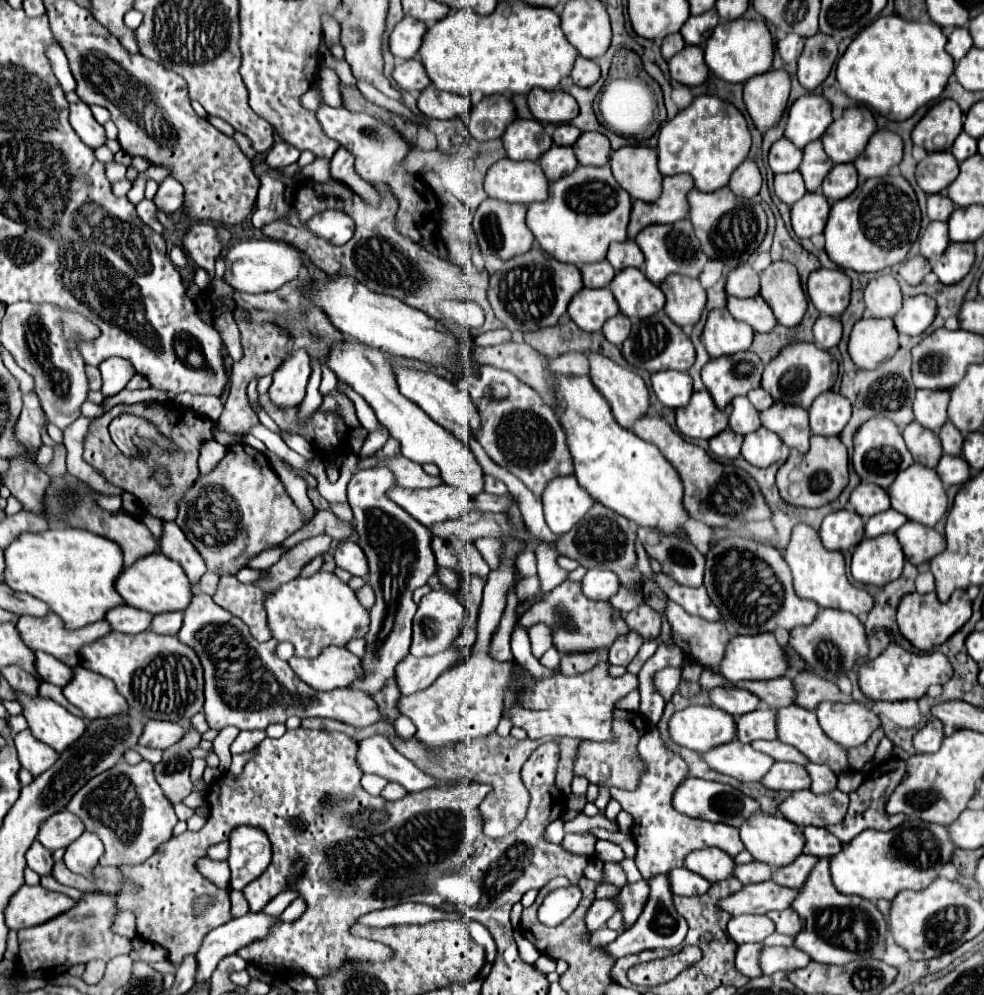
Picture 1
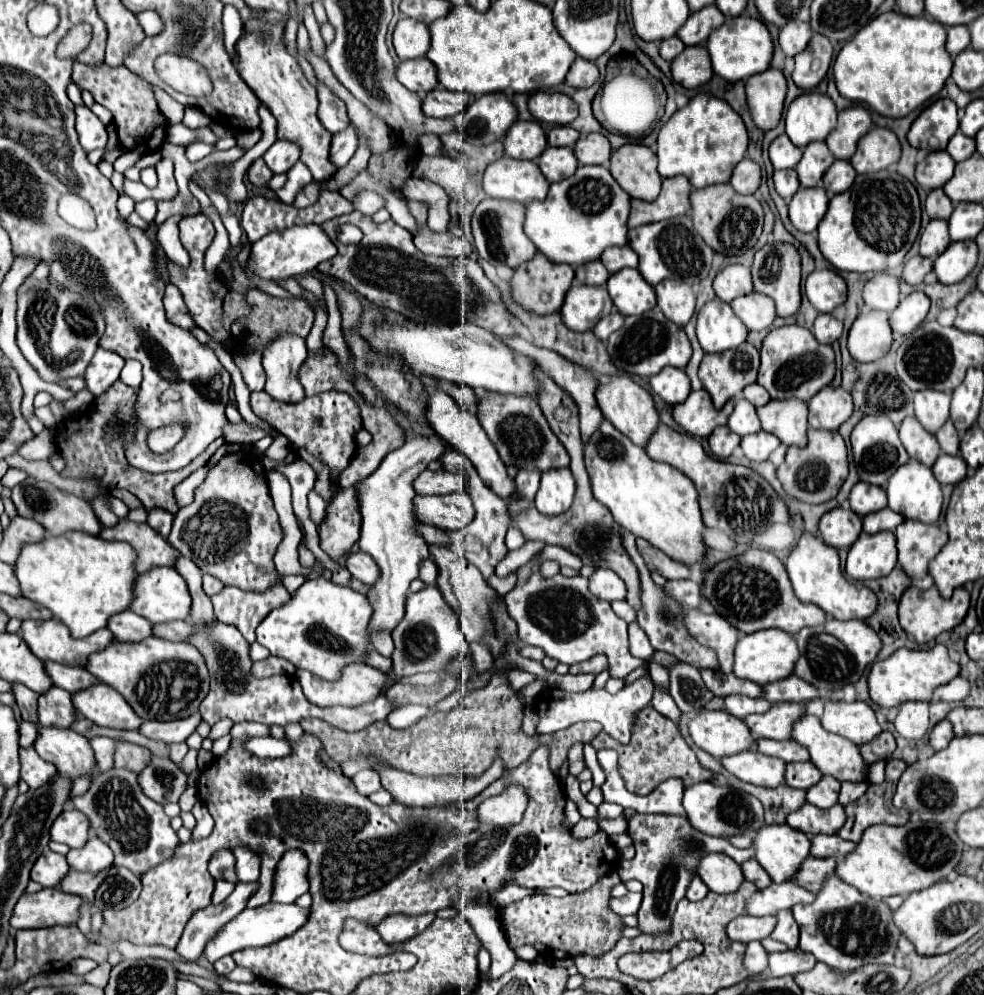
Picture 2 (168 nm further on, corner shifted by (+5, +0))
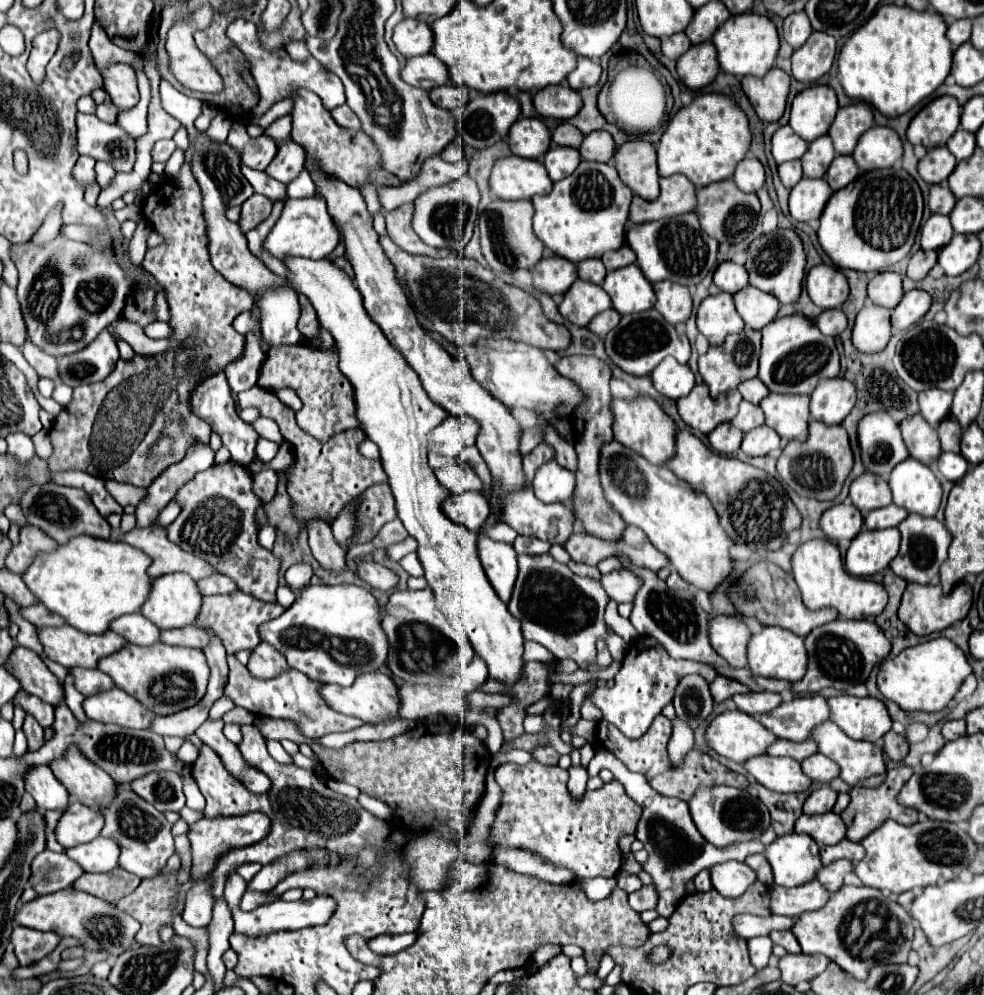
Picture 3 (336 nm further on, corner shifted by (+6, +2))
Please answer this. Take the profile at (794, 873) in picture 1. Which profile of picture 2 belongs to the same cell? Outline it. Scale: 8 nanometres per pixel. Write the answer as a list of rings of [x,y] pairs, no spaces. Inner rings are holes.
[[[809,856],[801,870],[795,874],[795,882],[803,888],[807,888],[809,892],[817,894],[817,890],[821,890],[821,882],[825,882],[825,878],[829,874],[835,872],[837,860],[835,858],[813,858]]]

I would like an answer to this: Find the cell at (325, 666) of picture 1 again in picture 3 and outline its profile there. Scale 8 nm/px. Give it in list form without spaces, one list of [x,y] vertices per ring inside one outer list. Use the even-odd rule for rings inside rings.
[[[380,670],[360,674],[356,678],[356,682],[348,688],[342,688],[342,686],[336,686],[336,684],[324,684],[320,688],[320,696],[332,710],[348,714],[348,716],[356,716],[356,718],[360,718],[362,722],[368,722],[368,724],[376,724],[376,722],[382,722],[386,718],[398,716],[398,706],[400,706],[398,686],[394,684],[394,680],[388,674],[384,674]]]

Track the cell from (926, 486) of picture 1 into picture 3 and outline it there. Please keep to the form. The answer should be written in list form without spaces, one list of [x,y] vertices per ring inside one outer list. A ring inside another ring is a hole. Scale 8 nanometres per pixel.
[[[906,458],[904,462],[896,464],[888,484],[894,504],[908,510],[910,514],[934,516],[938,512],[942,486],[932,468],[920,464],[918,460]]]

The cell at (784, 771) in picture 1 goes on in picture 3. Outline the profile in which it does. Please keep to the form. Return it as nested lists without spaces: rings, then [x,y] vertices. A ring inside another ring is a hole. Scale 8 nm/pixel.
[[[812,754],[810,758],[806,758],[802,762],[802,772],[812,780],[812,782],[820,782],[826,784],[830,780],[834,780],[840,772],[840,768],[836,768],[836,762],[828,760],[826,756],[820,754]]]

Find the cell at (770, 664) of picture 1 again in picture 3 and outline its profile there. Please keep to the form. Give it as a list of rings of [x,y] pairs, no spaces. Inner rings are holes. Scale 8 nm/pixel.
[[[766,626],[762,632],[752,634],[748,640],[748,668],[754,676],[798,682],[806,672],[806,664],[808,656],[804,652],[804,640],[780,626]]]

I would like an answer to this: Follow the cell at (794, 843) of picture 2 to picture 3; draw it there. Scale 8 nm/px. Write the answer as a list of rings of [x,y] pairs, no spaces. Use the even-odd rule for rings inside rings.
[[[796,832],[778,836],[772,844],[766,846],[764,856],[772,866],[774,884],[784,888],[810,882],[822,866],[818,844],[806,834]]]

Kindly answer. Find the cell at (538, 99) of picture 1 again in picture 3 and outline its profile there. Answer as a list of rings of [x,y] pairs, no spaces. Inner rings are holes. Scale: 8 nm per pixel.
[[[550,86],[534,94],[534,108],[544,118],[570,120],[580,110],[580,94],[568,86]]]

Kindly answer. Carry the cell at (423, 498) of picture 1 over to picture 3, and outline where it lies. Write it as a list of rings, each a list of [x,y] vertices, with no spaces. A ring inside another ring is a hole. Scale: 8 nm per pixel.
[[[480,492],[450,494],[442,502],[442,512],[456,524],[466,526],[470,532],[476,532],[488,518],[488,502],[484,496],[480,496]]]

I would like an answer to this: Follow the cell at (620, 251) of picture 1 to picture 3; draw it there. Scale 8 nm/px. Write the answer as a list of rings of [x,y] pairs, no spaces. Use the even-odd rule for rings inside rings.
[[[624,244],[622,248],[618,250],[612,250],[612,252],[606,252],[602,256],[602,262],[608,270],[618,270],[618,268],[624,268],[628,264],[634,264],[636,262],[636,254],[632,252],[632,248],[628,248],[628,244]]]

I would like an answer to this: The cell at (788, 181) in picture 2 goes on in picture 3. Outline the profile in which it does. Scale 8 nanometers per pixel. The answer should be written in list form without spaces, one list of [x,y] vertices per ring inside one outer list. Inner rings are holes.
[[[800,160],[796,162],[784,162],[778,166],[778,176],[782,180],[782,184],[790,190],[792,186],[796,186],[802,178],[802,168],[800,168]]]

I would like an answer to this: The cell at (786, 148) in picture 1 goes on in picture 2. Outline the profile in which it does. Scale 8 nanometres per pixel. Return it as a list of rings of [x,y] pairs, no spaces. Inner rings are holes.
[[[787,134],[777,136],[771,146],[769,146],[769,158],[773,162],[775,170],[783,170],[783,168],[795,168],[801,160],[797,146],[793,146],[793,142],[789,140]]]

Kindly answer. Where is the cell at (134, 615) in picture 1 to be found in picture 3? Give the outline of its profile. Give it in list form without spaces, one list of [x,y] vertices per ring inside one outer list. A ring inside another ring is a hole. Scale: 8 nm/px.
[[[140,612],[124,614],[110,622],[110,630],[124,636],[130,644],[150,646],[160,640],[160,630],[150,620],[146,620]]]

